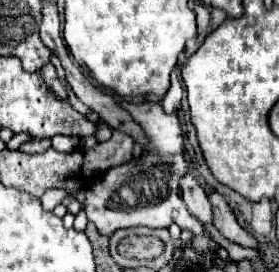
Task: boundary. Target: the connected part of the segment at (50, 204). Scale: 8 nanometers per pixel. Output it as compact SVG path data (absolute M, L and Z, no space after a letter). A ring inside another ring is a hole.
M49 189L43 194L43 209L53 211L56 206L62 203L65 196L72 192L65 189Z

